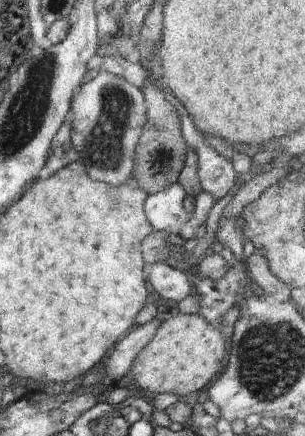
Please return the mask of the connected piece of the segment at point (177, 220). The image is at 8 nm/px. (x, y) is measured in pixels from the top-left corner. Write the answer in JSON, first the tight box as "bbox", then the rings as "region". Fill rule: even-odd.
{"bbox":[144,182,216,241],"region":[[[179,182],[166,186],[161,192],[148,195],[144,202],[144,210],[153,231],[167,233],[182,241],[196,240],[196,232],[207,220],[207,215],[216,200],[206,190],[202,190],[189,217],[183,207],[185,197],[186,191]]]}

